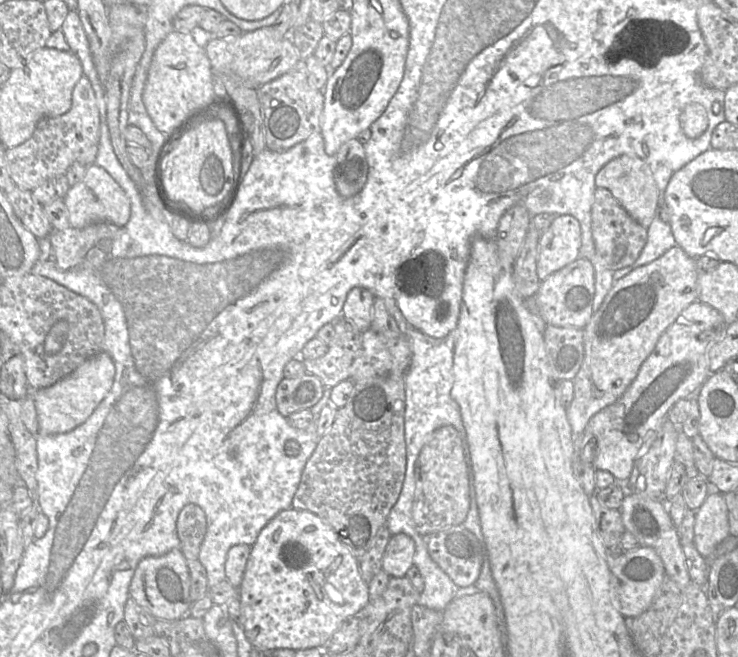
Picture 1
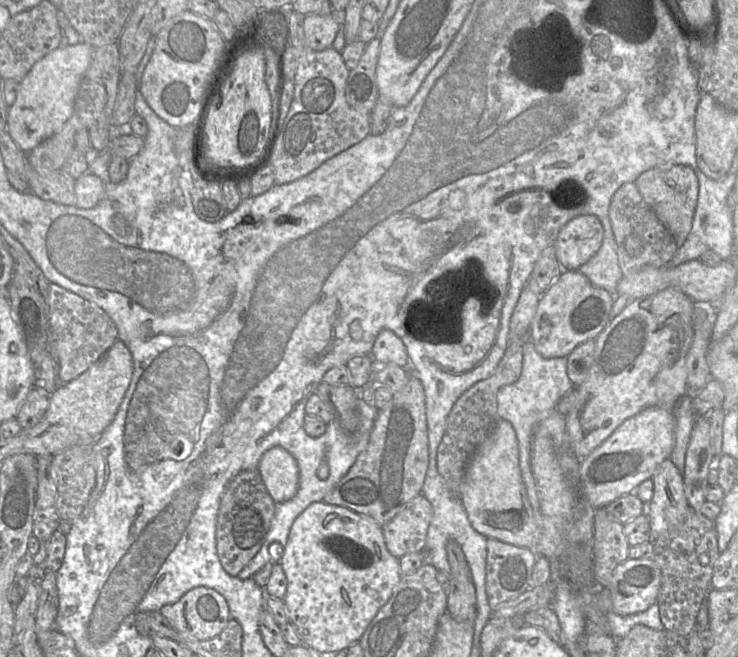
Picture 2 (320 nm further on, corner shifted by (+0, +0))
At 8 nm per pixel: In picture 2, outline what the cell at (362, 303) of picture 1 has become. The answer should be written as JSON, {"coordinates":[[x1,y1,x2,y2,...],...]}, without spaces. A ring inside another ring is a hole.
{"coordinates":[[382,330,375,339,370,356,373,360,409,368,410,358,401,339,391,330]]}

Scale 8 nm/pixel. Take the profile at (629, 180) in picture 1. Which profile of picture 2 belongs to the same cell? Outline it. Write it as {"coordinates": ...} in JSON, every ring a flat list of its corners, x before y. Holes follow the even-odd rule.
{"coordinates":[[684,165,652,168,640,174,634,184,645,203,673,236,677,246,683,245,691,231,698,198,698,180,693,169]]}

